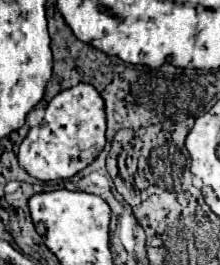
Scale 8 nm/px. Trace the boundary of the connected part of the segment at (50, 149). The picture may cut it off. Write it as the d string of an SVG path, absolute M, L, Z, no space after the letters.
M79 83L51 99L45 109L45 121L39 127L33 127L19 145L19 165L43 183L69 179L93 163L93 159L103 151L107 143L105 129L105 105L101 95L93 85Z

